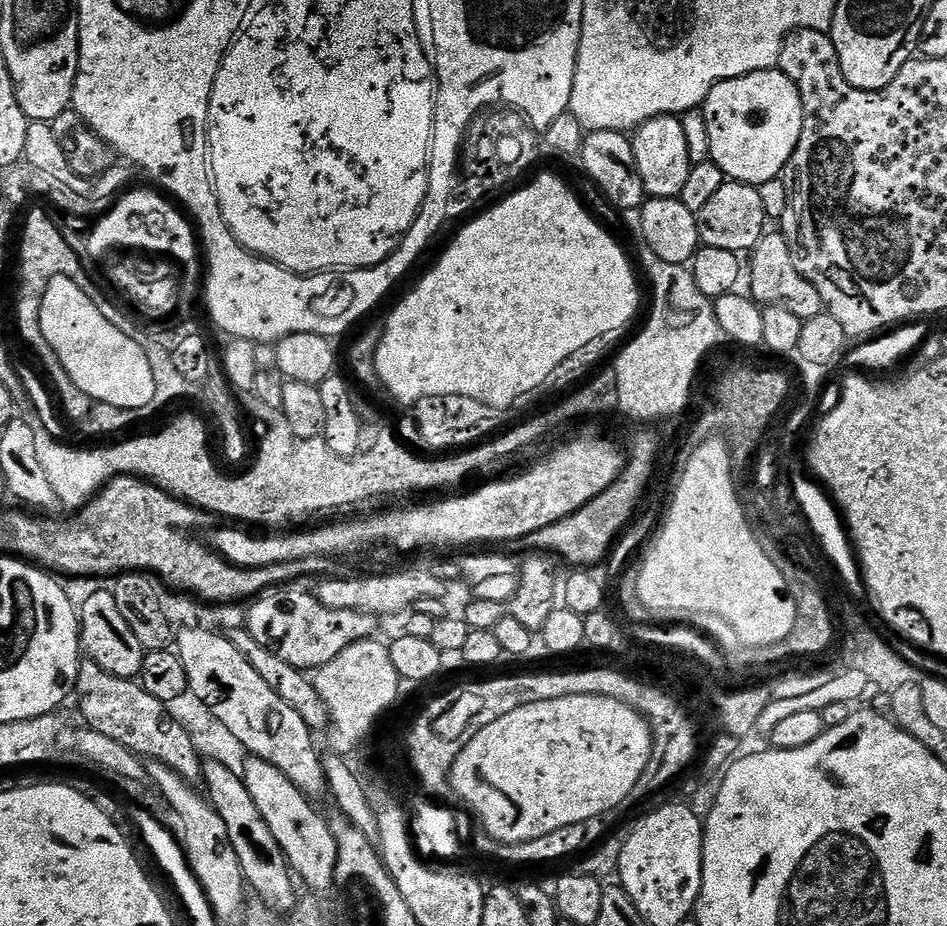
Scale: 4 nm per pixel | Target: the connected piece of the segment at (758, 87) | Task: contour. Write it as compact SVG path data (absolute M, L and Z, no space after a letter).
M779 70L751 72L718 82L718 86L714 86L704 99L702 111L706 118L706 130L710 133L711 160L723 170L728 180L757 186L777 179L788 167L804 125L804 107L798 86L794 86L792 79Z

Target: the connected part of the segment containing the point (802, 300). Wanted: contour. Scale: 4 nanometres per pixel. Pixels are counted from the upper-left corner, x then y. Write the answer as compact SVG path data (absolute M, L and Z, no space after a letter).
M775 230L765 231L761 240L756 243L756 247L750 253L752 259L752 269L747 269L746 280L752 283L750 295L757 304L764 308L781 308L782 310L790 310L790 314L794 314L794 318L798 318L802 322L820 315L824 303L818 294L818 290L814 290L804 275L798 270L798 266L794 266L794 258L790 254L790 246L786 242L783 231Z

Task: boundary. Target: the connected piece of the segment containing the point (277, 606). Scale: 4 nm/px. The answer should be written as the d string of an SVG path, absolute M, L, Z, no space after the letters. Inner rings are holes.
M277 586L269 591L261 592L247 605L248 621L246 627L254 634L257 642L262 642L278 658L290 662L295 668L303 667L308 670L320 669L342 650L359 640L370 640L377 635L377 617L370 612L359 612L349 608L331 608L325 604L319 595L307 596L300 586ZM301 632L304 637L299 640L296 635ZM300 648L300 656L296 651Z

